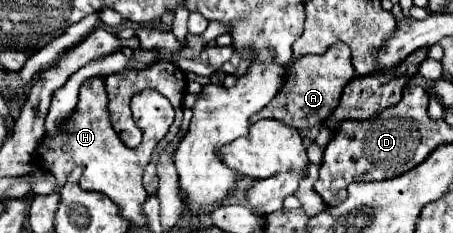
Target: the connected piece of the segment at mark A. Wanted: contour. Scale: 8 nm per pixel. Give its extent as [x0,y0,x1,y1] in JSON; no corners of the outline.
[252,42,354,130]

